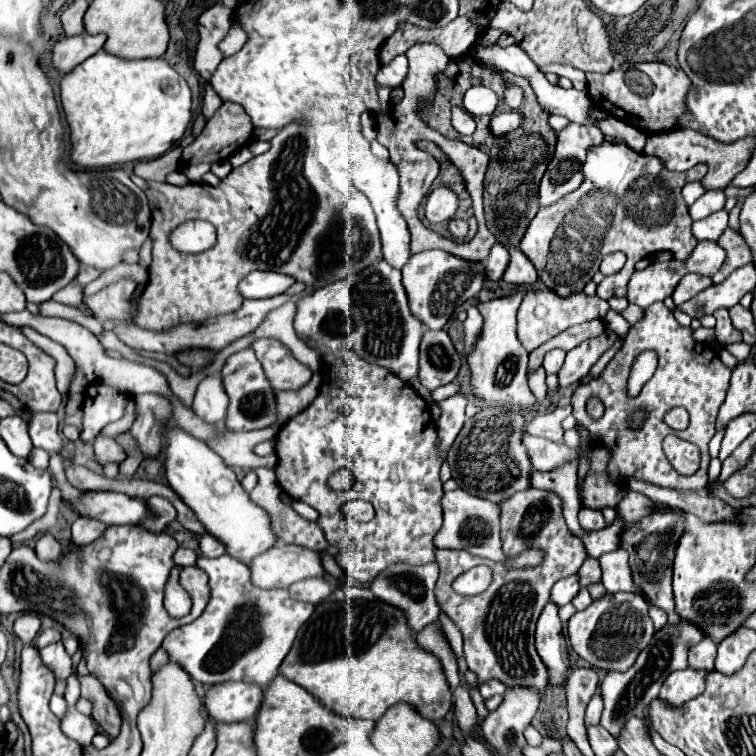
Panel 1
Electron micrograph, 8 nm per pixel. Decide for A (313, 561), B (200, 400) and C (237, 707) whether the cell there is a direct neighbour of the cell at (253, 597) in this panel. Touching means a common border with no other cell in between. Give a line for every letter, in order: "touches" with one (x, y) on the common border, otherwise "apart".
A: touches (262, 587)
B: apart
C: touches (239, 680)

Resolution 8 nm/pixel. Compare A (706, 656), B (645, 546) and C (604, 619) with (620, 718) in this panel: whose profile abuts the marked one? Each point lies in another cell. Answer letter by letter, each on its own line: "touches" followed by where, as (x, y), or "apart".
A: touches (689, 650)
B: touches (674, 622)
C: touches (635, 658)

